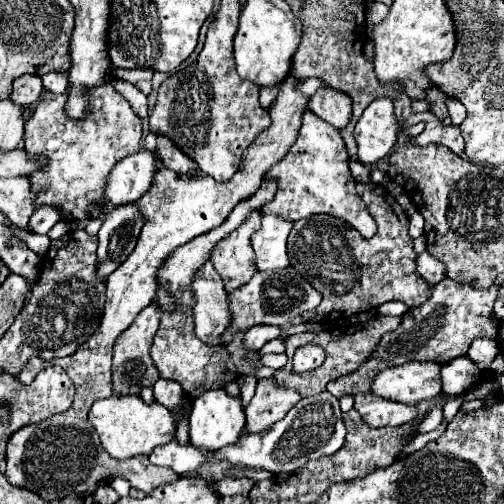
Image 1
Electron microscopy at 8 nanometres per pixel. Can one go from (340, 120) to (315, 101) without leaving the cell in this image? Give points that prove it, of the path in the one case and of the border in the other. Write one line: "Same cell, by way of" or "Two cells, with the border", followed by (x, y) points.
Same cell, by way of (321, 112)

